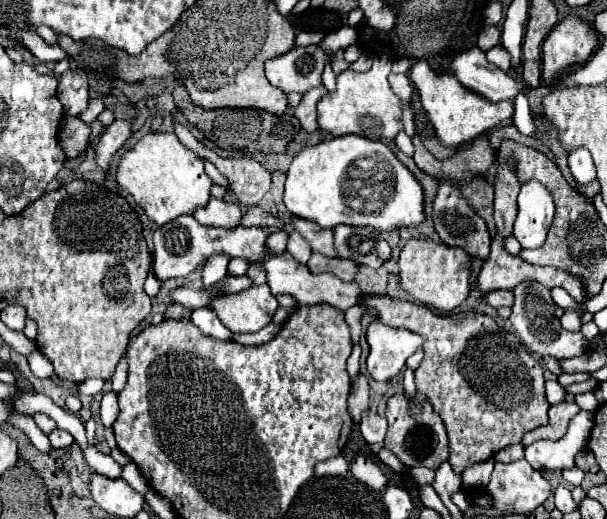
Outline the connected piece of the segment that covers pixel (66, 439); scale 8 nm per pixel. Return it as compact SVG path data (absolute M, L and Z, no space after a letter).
M59 428L49 434L49 440L51 440L53 448L71 448L75 444L73 436L67 430L59 430Z

